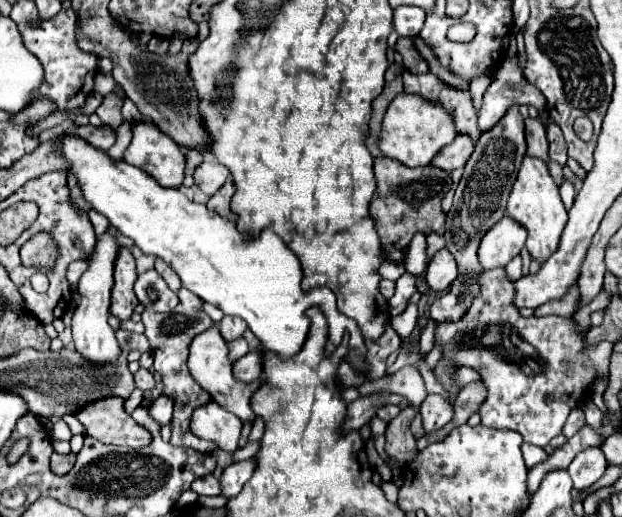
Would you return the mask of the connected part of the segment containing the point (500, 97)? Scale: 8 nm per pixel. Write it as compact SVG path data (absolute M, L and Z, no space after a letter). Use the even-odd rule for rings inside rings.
M518 59L502 63L502 77L498 75L482 97L482 107L478 113L478 127L482 131L494 127L514 101L520 105L534 105L536 109L546 107L546 97L542 97L540 89L526 83L516 61Z

